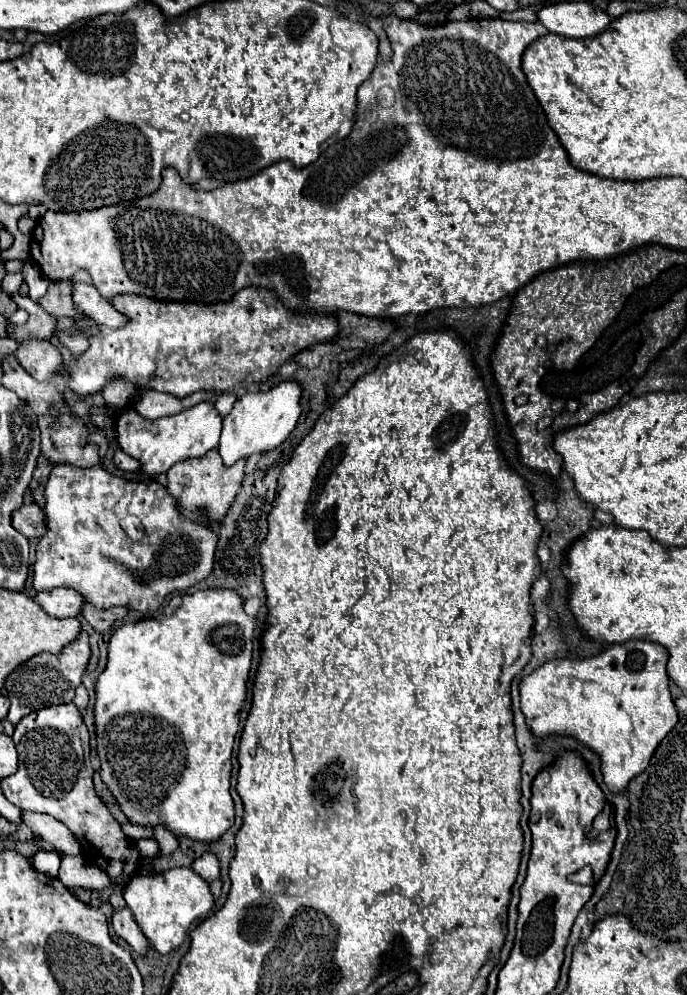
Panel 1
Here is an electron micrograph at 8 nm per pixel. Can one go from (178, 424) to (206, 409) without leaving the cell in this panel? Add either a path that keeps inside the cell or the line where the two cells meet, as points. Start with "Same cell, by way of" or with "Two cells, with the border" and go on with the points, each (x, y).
Same cell, by way of (186, 425)

